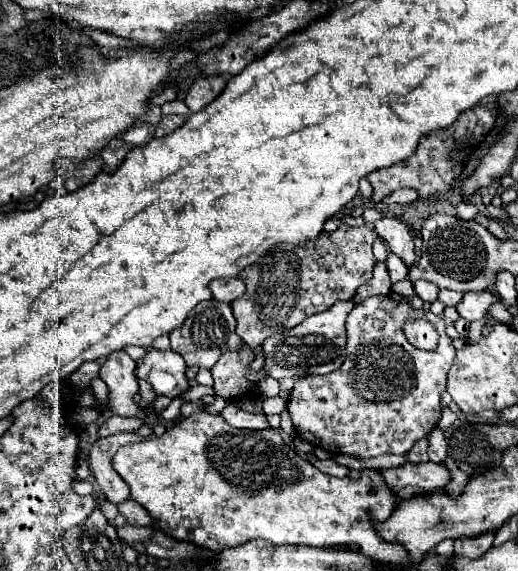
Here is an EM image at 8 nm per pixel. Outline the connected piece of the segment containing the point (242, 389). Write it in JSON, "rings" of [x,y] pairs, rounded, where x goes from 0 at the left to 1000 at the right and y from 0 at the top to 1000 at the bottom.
{"rings":[[[469,609],[465,616],[431,616],[419,637],[407,644],[411,651],[411,680],[419,690],[434,697],[461,697],[477,694],[492,673],[512,662],[515,655],[504,651],[481,651],[481,637],[488,634],[485,609]]]}

